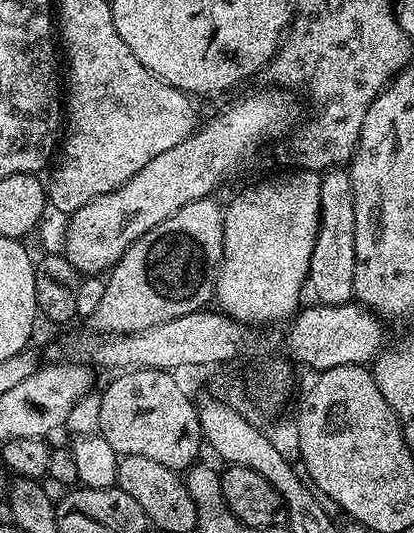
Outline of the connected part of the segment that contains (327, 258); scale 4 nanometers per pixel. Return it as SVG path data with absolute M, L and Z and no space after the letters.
M345 168L327 169L321 174L320 227L316 235L316 247L312 247L308 289L314 292L313 300L320 305L349 305L355 300L356 279L356 211L352 195L352 179Z

